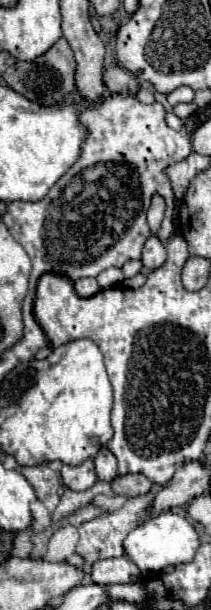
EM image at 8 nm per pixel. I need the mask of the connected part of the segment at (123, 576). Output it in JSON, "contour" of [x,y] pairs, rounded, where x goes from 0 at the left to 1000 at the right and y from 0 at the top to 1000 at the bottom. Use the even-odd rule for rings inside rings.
{"contour":[[[597,911],[569,915],[512,915],[512,918],[464,918],[436,928],[427,948],[445,957],[616,957],[664,951],[664,934],[616,921]]]}

